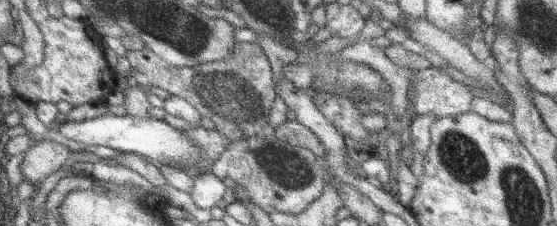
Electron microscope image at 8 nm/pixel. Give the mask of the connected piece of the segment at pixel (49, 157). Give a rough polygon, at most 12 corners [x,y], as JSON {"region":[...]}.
{"region":[[32,144],[19,171],[32,185],[56,171],[70,150]]}

